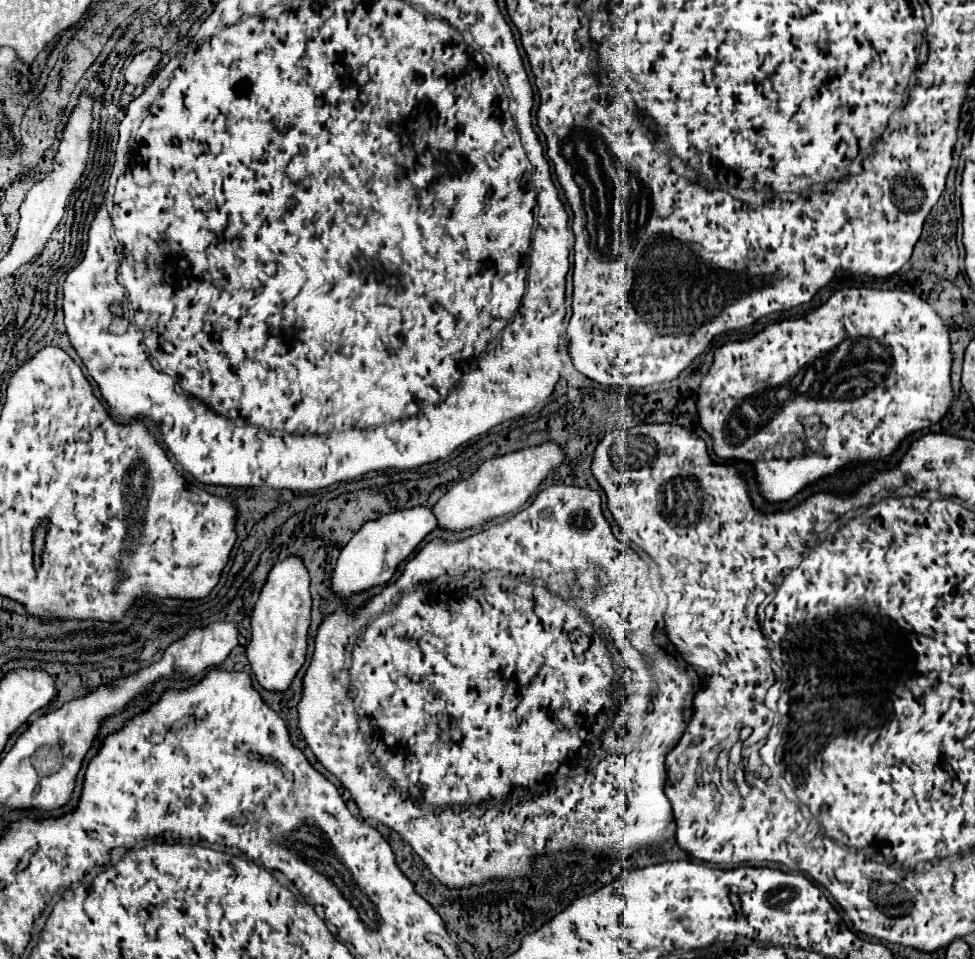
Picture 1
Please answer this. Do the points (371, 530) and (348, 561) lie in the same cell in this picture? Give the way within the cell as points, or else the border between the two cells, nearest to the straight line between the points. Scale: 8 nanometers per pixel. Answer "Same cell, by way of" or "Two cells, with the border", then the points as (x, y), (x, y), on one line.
Same cell, by way of (367, 550)

